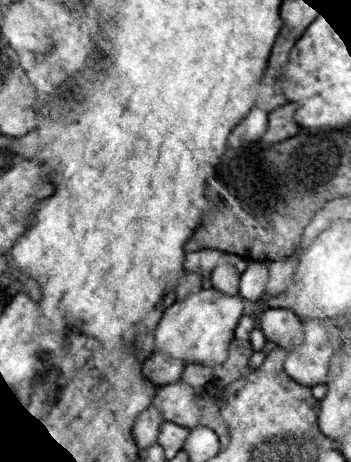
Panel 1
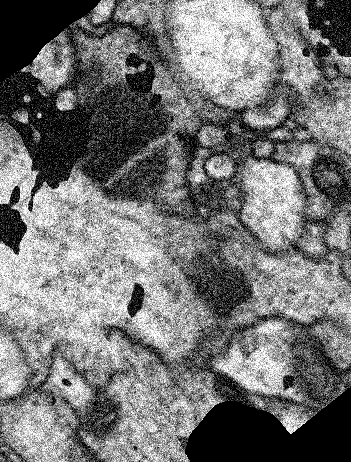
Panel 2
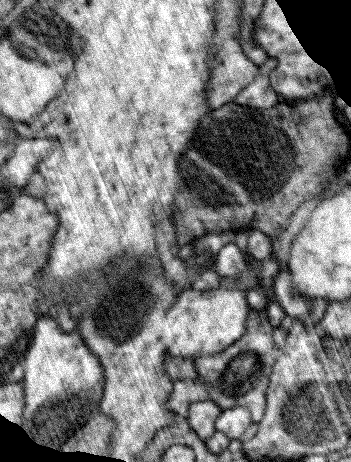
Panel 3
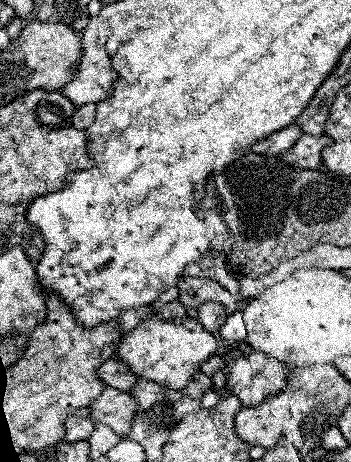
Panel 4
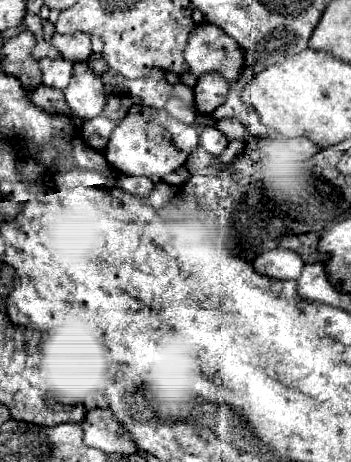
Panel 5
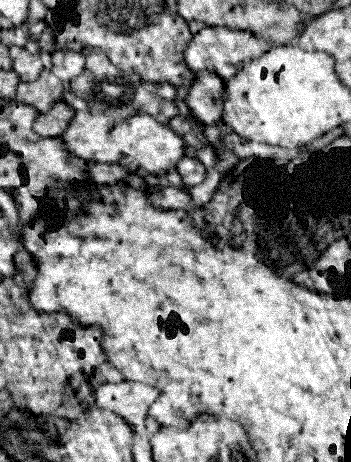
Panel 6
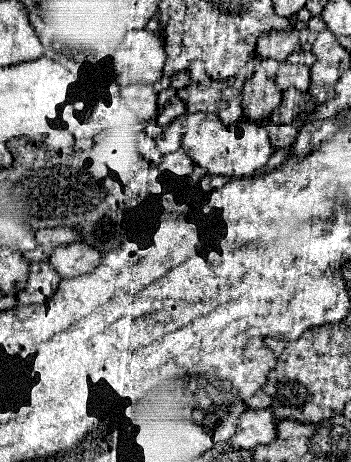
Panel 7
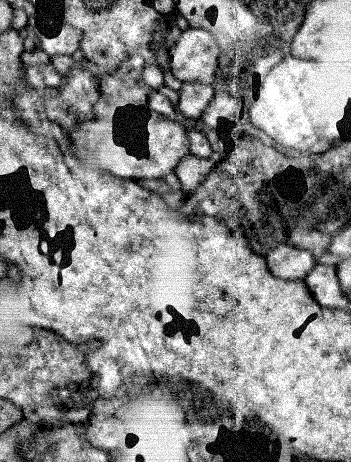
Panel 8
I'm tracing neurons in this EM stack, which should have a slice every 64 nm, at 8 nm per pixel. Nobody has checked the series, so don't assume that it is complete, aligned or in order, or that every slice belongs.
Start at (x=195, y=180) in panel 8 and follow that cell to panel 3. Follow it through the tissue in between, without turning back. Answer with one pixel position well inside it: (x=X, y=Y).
(x=229, y=262)

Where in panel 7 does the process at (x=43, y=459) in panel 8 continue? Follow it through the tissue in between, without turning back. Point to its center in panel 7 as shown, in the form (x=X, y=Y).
(x=337, y=452)

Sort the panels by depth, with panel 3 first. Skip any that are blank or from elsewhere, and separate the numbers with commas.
3, 2, 6, 4, 1, 5, 7, 8

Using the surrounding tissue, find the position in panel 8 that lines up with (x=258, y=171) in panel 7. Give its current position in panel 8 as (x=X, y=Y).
(x=108, y=174)

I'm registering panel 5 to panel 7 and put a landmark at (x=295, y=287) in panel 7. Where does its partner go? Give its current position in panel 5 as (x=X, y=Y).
(x=56, y=291)

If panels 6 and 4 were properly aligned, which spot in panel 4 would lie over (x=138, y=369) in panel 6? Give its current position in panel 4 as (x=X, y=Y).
(x=118, y=114)

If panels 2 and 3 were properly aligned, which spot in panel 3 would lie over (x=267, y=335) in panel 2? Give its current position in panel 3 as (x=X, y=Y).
(x=83, y=370)

